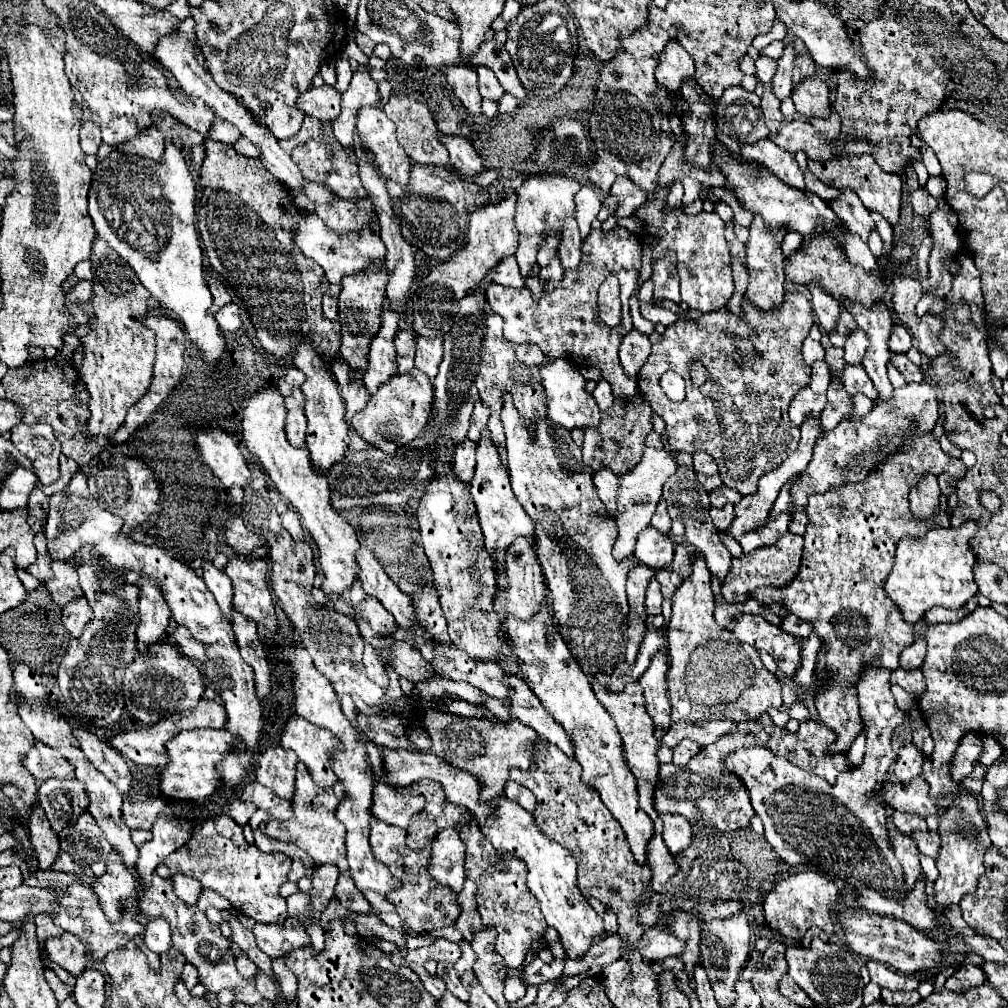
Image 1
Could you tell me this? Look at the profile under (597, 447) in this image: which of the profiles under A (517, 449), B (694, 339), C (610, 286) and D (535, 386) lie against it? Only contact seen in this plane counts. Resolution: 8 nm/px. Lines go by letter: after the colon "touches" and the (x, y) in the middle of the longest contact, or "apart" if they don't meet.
A: touches (584, 463)
B: touches (647, 402)
C: apart
D: apart

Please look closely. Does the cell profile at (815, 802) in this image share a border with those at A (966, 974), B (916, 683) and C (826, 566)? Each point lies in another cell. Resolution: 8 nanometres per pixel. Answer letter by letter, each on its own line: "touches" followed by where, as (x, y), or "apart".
A: apart
B: touches (889, 678)
C: touches (857, 692)

